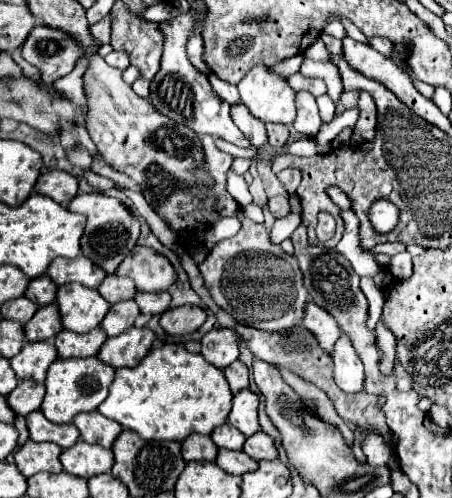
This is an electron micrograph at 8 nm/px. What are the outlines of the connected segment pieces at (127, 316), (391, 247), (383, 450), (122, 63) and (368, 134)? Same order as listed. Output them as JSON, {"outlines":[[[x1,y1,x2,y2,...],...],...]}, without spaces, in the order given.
{"outlines":[[[135,300,117,302,109,308,107,316,101,322,101,328,107,332,107,336,117,336,117,334,125,332,127,328,131,328,137,316,139,316,139,308,137,308]],[[393,242,393,244,377,244,375,248,371,248,369,252,373,254,373,256,377,256,377,254,387,254,387,256,395,256,397,252,403,252,405,250,405,246,403,244,399,244,399,242]],[[367,434,361,442,361,448,371,466,385,466,389,462,389,458,393,456,391,446,377,434]],[[113,50,111,54,105,56,105,62,111,64,111,66,115,66,115,68,119,68,119,70,125,70,125,68,129,66,129,54,127,54,127,52,117,52,117,50]],[[361,92,357,106,361,108,361,116,359,116,355,134,361,134,365,140,371,140,371,138,375,138,375,126,377,126,377,108,375,108,371,94]]]}

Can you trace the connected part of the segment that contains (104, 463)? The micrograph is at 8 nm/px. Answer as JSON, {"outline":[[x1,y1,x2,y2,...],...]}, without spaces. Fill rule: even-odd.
{"outline":[[79,440,79,444,63,450,59,460,61,460,65,472,89,480,91,476,111,470,113,452,103,446,95,446,95,444,87,444,87,442]]}

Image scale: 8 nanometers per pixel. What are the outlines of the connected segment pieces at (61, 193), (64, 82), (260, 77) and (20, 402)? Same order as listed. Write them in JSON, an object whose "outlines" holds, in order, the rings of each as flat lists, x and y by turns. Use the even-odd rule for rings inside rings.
{"outlines":[[[53,168,39,176,35,184,35,192,53,198,61,206,67,206,67,202,71,202,77,194,77,178,69,172]],[[81,60,81,62,75,64,71,74,67,74,67,76,59,78,57,82,53,82,53,90,59,96,75,102,75,106,81,108,81,110,87,108,87,100,85,100,85,94,83,94,83,80,81,80,81,76,85,72,85,66,87,64,83,64,83,60]],[[255,66,237,86,241,92,241,102,255,118,265,124,293,124,295,92,289,88,287,80,271,74,265,66]],[[23,380,17,384,15,392,9,394,7,402,17,414,27,416,27,414,39,410,43,396,45,396,45,384,39,384,35,380]]]}

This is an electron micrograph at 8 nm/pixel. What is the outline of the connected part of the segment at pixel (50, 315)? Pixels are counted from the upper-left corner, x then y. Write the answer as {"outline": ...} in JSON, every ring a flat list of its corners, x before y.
{"outline":[[57,304,41,306,35,312,35,316,25,324,25,336,27,336,29,342,51,340,61,330,63,330,63,324,61,324,61,316,59,316]]}

